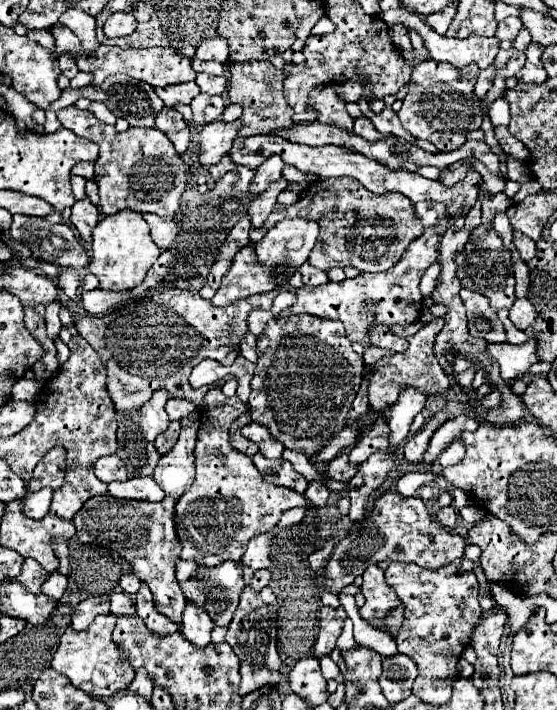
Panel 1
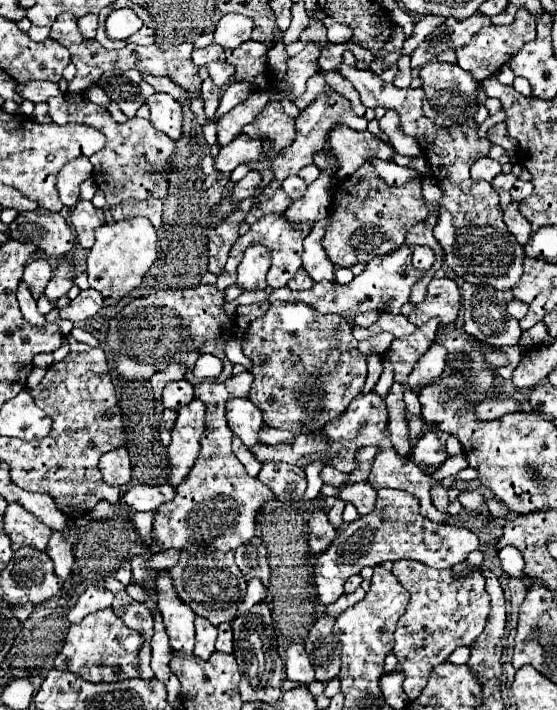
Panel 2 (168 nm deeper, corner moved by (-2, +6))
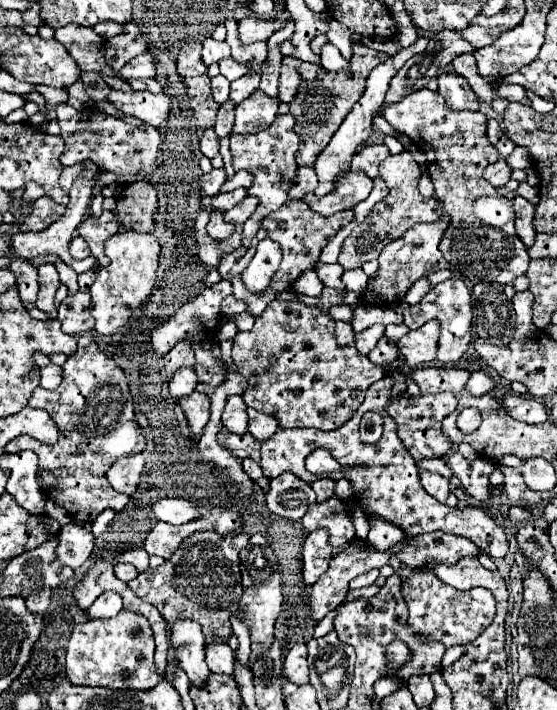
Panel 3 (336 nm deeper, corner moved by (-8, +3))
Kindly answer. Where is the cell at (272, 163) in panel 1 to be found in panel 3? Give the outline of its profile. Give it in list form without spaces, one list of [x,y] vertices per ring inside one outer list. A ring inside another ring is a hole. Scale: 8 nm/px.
[[[239,187],[239,189],[229,191],[229,193],[219,193],[219,195],[213,197],[213,207],[215,207],[217,211],[227,211],[227,209],[231,209],[233,205],[237,205],[245,195],[247,195],[247,189],[245,189],[245,187]]]

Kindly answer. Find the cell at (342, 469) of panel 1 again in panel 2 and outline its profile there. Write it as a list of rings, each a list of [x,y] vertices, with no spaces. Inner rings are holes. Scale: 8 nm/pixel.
[[[325,466],[325,468],[321,470],[321,480],[323,480],[325,484],[329,484],[329,486],[339,486],[339,484],[343,484],[347,478],[349,478],[349,474],[343,474],[343,472],[335,470],[333,466]]]

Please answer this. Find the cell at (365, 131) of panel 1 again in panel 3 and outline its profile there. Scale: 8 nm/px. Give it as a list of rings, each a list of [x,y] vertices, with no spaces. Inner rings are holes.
[[[357,45],[355,47],[355,61],[351,61],[351,77],[345,73],[327,73],[327,71],[319,71],[315,65],[299,61],[295,57],[283,57],[282,64],[289,65],[293,69],[297,69],[303,79],[309,81],[317,81],[317,87],[301,87],[299,93],[295,95],[295,99],[289,103],[289,113],[295,117],[295,133],[301,137],[301,145],[297,151],[297,165],[305,165],[305,167],[313,167],[317,153],[321,153],[321,149],[325,149],[327,141],[333,137],[333,133],[337,131],[337,127],[341,125],[341,121],[347,117],[347,113],[351,111],[351,107],[359,101],[359,97],[365,91],[365,79],[371,73],[373,67],[377,67],[379,63],[385,61],[385,53],[379,53],[371,47],[363,47]],[[361,47],[361,49],[359,49]],[[363,51],[363,53],[361,53]],[[369,53],[369,63],[365,63],[363,67],[363,57]]]

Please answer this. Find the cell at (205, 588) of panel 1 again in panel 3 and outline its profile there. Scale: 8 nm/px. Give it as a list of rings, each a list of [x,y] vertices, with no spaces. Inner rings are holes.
[[[195,533],[181,543],[163,567],[139,573],[137,579],[129,581],[129,587],[139,599],[157,607],[167,623],[175,623],[175,619],[181,617],[195,619],[201,623],[207,639],[227,639],[231,635],[229,617],[239,609],[243,593],[239,551],[249,543],[249,537],[247,533],[227,537],[217,533]]]

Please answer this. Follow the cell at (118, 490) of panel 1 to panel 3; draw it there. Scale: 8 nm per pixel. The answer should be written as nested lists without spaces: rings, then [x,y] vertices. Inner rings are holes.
[[[159,499],[151,505],[155,517],[159,521],[165,521],[165,523],[171,523],[171,525],[183,525],[195,517],[199,517],[197,509],[195,509],[195,503],[189,501],[189,499]]]

